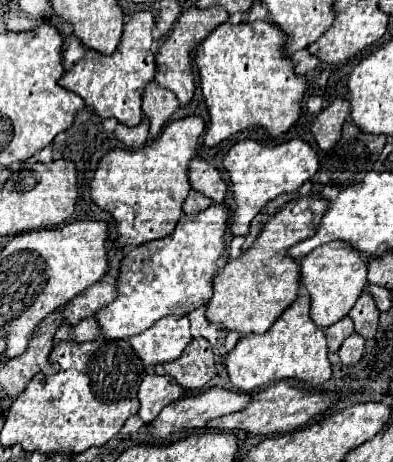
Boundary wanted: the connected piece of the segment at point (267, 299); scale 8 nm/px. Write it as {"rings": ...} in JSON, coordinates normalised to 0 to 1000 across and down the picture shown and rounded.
{"rings":[[[814,420],[758,424],[753,433],[738,433],[702,468],[692,468],[672,485],[641,537],[631,537],[595,567],[580,567],[570,584],[550,593],[545,641],[524,662],[524,688],[616,723],[677,719],[697,701],[697,693],[733,667],[733,658],[758,645],[763,632],[763,571],[743,554],[733,554],[733,541],[774,515],[794,515],[835,446],[840,433],[819,429]]]}

